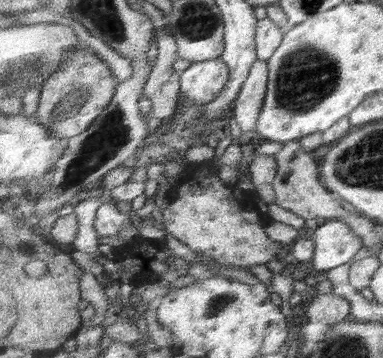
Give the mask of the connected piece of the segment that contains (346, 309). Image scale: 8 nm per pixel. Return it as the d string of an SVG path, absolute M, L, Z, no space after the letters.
M325 293L316 297L307 310L310 322L324 322L324 324L336 324L346 321L352 314L352 305L347 298L337 294Z

